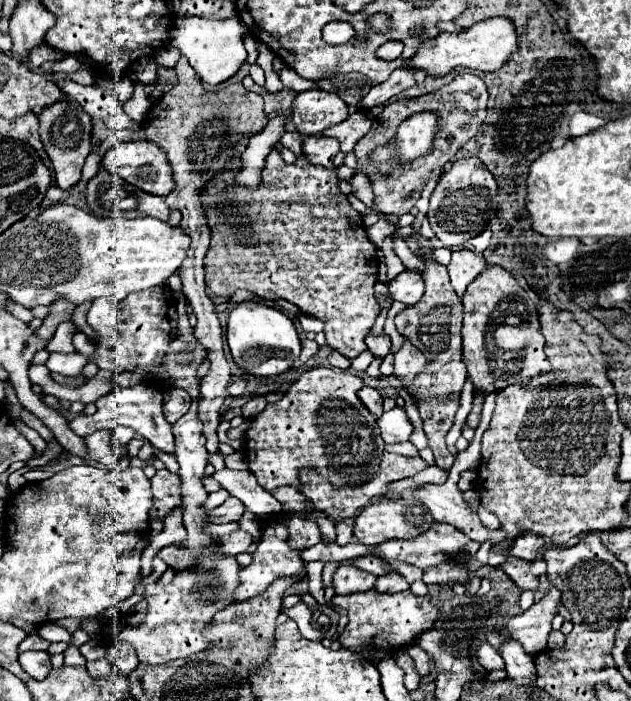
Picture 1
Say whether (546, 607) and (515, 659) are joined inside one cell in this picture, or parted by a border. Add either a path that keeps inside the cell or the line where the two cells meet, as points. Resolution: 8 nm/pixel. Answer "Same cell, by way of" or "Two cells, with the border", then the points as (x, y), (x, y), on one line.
Two cells, with the border (499, 651), (509, 640), (516, 640), (524, 648), (524, 651), (527, 652), (528, 655), (533, 656)

